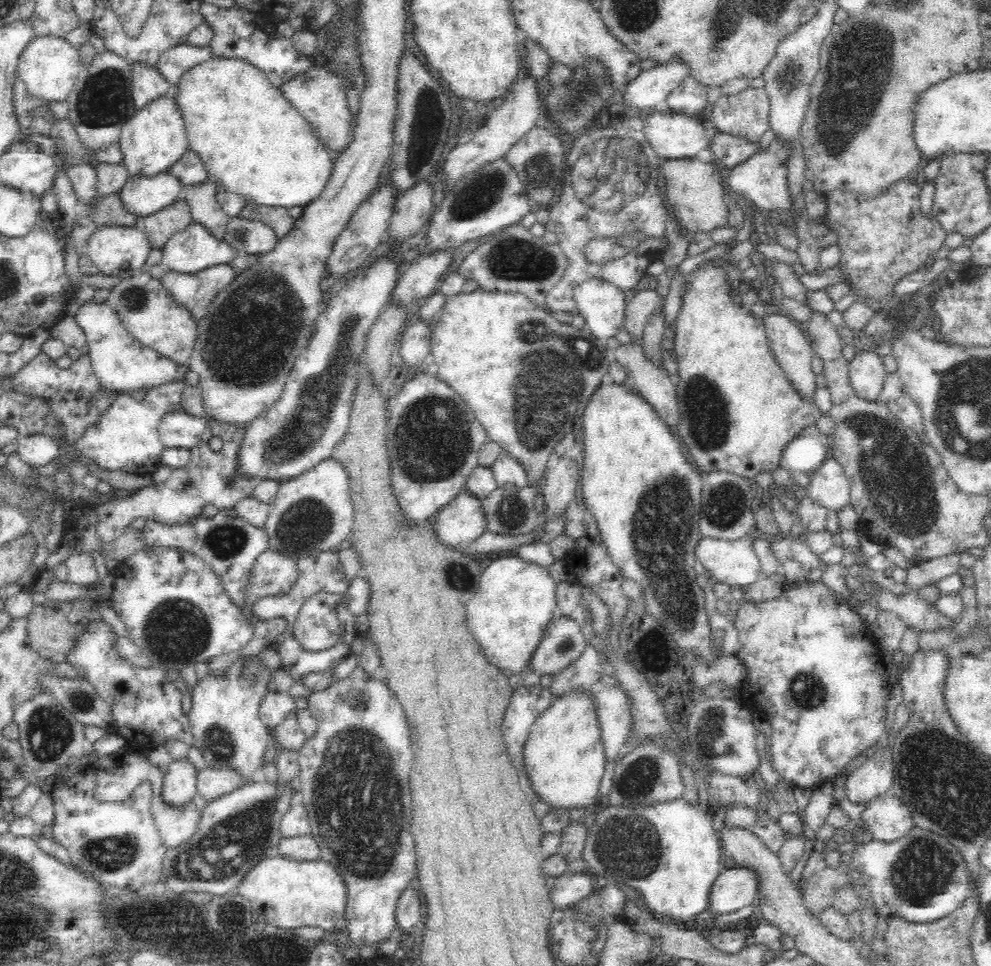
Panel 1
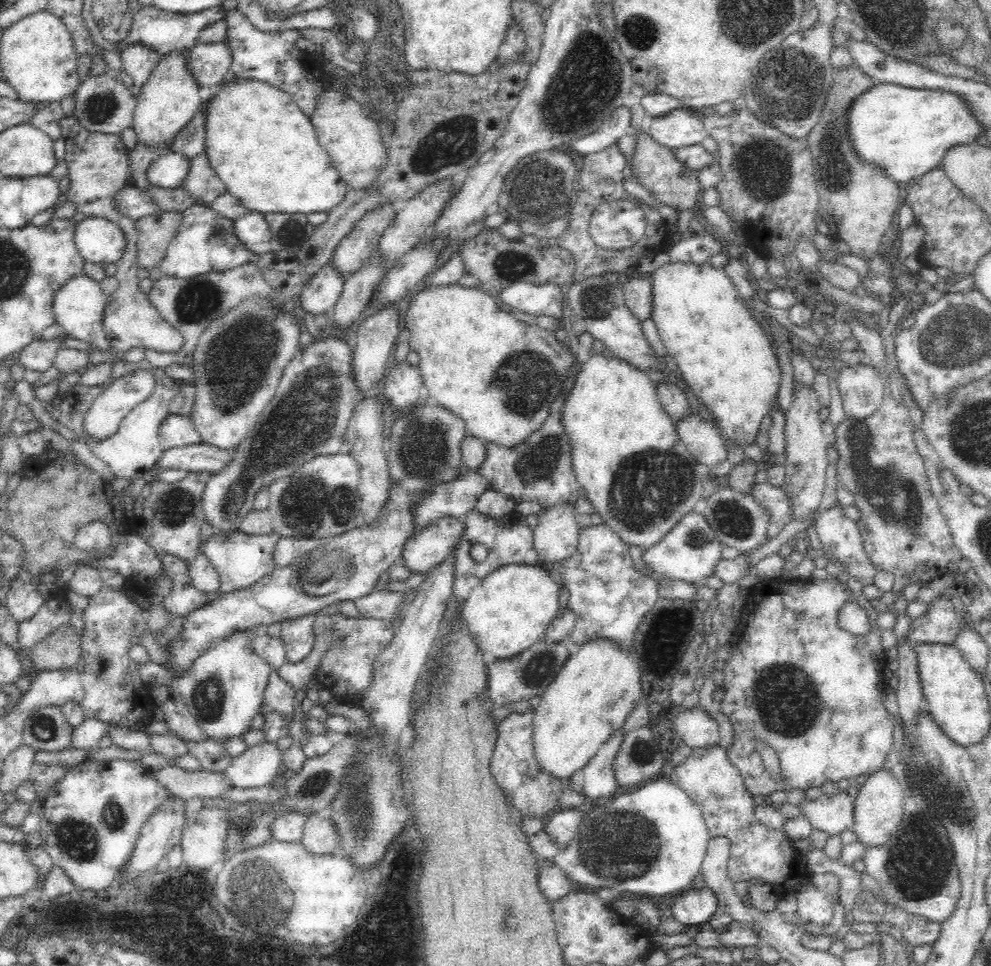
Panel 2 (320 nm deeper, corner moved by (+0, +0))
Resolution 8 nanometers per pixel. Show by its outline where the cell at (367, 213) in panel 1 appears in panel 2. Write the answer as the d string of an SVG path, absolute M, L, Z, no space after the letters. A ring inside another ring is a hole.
M332 262L321 267L297 292L302 308L314 315L331 313L342 295L346 278Z

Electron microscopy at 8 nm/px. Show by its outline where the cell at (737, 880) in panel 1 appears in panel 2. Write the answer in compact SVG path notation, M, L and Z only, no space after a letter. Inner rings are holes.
M710 887L688 888L672 904L672 917L683 925L700 925L710 922L714 912L720 909L717 892Z

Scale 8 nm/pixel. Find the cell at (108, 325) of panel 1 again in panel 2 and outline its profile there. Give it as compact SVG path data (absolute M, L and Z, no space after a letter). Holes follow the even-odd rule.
M79 275L76 279L70 280L56 296L54 296L54 313L56 313L56 323L64 328L64 333L68 337L86 342L93 350L102 353L112 354L112 360L108 363L114 365L123 359L124 352L119 352L113 348L106 335L104 328L104 310L106 308L107 295L102 291L100 284L86 275Z

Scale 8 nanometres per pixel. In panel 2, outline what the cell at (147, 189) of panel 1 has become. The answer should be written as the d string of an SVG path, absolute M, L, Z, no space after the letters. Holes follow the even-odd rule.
M172 150L164 152L147 170L150 185L160 188L182 187L189 173L189 159Z

